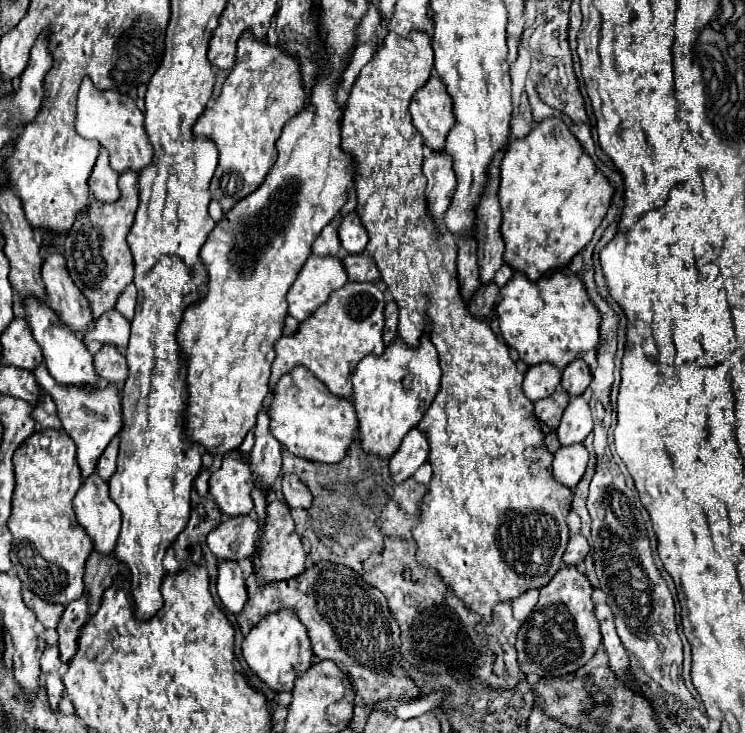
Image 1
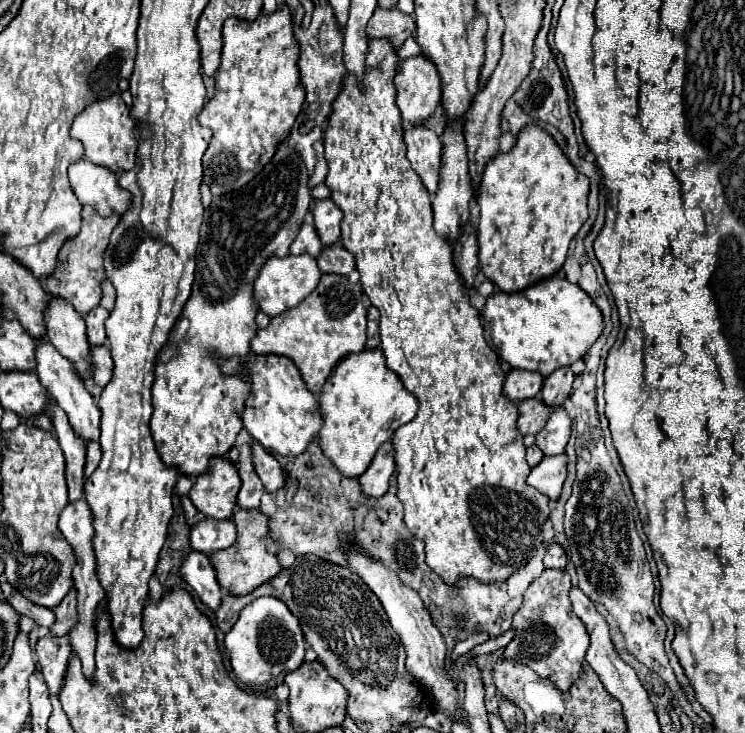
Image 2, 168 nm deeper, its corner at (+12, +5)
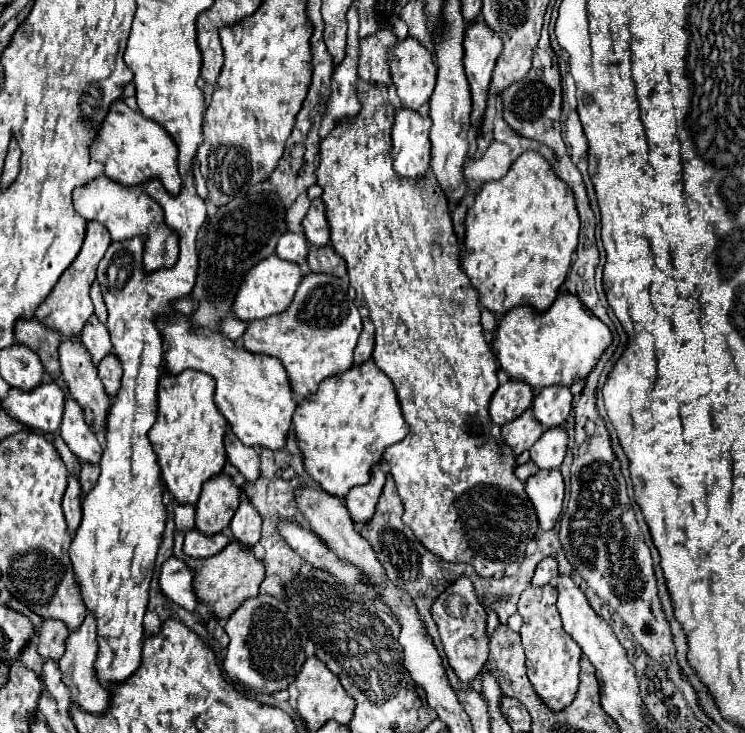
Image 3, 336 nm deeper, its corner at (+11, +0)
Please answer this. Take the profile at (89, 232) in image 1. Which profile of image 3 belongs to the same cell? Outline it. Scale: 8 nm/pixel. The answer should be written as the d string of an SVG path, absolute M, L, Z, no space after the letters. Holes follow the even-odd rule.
M89 222L83 248L81 248L79 256L73 260L73 266L69 266L69 270L65 270L65 274L59 278L59 282L53 288L53 294L49 294L47 302L41 302L41 306L37 306L35 316L33 316L37 322L41 322L43 326L47 326L55 332L61 332L67 338L75 338L81 334L81 328L85 326L85 322L93 314L93 302L89 298L89 286L95 280L97 264L103 258L109 244L111 244L111 240L109 240L109 232L105 230L105 226L101 226L99 222Z

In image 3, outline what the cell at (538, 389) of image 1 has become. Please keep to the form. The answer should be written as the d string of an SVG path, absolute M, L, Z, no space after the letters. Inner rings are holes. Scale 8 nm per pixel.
M509 380L499 386L489 404L489 416L493 424L505 426L507 422L521 416L533 402L533 390L525 382Z

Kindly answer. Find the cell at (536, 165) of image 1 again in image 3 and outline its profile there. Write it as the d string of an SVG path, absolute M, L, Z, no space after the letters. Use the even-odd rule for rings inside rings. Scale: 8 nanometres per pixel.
M525 152L517 162L513 162L507 176L483 184L475 194L475 202L465 218L465 254L461 258L461 270L479 292L479 304L485 310L497 316L507 314L515 306L529 306L537 312L545 312L545 308L549 308L557 298L557 292L567 278L571 254L577 248L577 236L579 214L573 202L573 192L557 178L543 156Z

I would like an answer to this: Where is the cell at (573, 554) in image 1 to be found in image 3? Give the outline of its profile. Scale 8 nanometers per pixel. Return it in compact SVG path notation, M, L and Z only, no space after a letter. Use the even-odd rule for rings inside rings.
M543 558L535 570L531 586L541 588L541 586L549 584L553 578L557 578L557 560L555 558Z

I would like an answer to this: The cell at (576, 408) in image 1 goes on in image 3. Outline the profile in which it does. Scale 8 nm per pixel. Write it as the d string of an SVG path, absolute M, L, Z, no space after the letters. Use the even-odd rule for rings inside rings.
M549 428L531 446L531 460L539 468L559 468L567 450L567 434L563 428Z

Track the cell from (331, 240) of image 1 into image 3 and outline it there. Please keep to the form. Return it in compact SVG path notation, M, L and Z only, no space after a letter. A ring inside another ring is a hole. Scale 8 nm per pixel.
M285 232L279 238L279 244L277 244L275 254L281 260L289 260L289 262L295 262L301 268L305 268L307 250L309 248L307 248L307 240L305 240L305 234L303 232Z

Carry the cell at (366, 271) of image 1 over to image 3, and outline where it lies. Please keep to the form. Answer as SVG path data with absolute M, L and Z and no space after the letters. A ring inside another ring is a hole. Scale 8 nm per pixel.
M309 246L307 266L311 272L323 272L323 274L331 274L337 278L347 276L345 260L339 258L339 254L333 250L333 246L321 246L321 248Z

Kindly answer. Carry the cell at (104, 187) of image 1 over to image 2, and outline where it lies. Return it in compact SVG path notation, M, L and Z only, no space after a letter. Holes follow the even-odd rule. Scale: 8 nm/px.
M80 159L68 167L68 179L78 201L92 205L102 217L124 213L130 205L130 193L118 185L116 173L106 167Z

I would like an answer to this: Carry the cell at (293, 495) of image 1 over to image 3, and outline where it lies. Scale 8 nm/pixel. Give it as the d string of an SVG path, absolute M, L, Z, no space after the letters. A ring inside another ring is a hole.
M175 312L167 316L159 316L155 324L163 340L167 342L165 370L169 374L183 372L189 368L189 370L199 370L213 376L217 384L215 404L231 428L225 432L225 438L223 438L227 460L249 482L255 480L259 476L257 448L263 446L271 450L281 450L285 446L285 438L291 428L291 416L297 408L291 386L289 386L289 378L281 360L267 354L253 354L237 346L235 342L231 342L225 334L217 330L209 330L207 326L195 326L191 318L177 316Z

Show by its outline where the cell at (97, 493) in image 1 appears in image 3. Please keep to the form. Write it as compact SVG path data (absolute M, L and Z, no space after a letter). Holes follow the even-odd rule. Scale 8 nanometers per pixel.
M89 614L81 628L77 632L71 632L67 638L67 650L63 658L59 660L59 670L61 670L61 680L65 680L65 686L69 688L71 702L77 704L81 710L89 714L105 714L109 710L109 700L111 692L105 686L97 684L95 670L93 670L93 660L97 658L97 634L95 634L95 618Z

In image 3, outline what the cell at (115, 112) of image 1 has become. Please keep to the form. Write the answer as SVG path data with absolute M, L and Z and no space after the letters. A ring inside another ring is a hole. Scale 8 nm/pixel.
M123 98L113 102L107 118L97 130L97 140L91 144L93 160L105 166L105 176L121 186L139 186L147 180L159 180L163 188L177 196L181 190L181 176L177 170L177 146L173 138L139 110L131 110Z

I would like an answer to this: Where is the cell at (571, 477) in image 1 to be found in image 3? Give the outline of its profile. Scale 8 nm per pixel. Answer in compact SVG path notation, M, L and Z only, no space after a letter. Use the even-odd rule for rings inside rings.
M539 470L525 482L525 492L535 508L539 528L551 530L559 518L565 494L563 476L559 470Z

